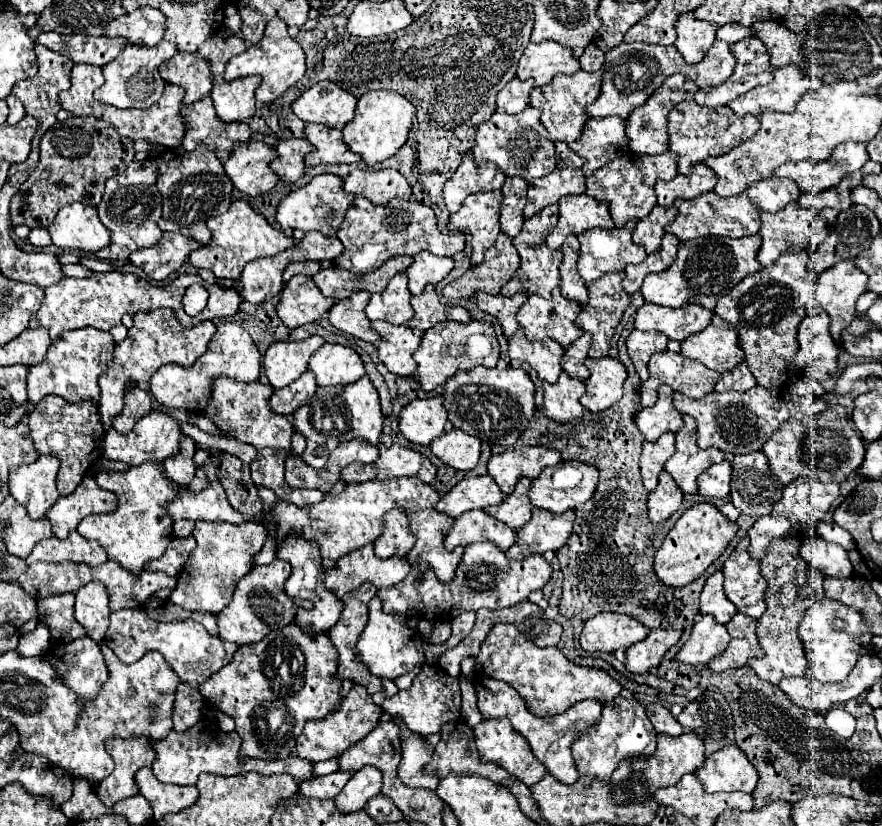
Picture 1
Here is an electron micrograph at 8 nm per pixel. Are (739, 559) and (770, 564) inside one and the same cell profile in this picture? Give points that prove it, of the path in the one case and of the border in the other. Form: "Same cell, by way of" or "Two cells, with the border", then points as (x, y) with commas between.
Two cells, with the border (758, 621), (762, 617), (762, 614), (764, 614), (767, 608), (765, 601), (767, 582), (766, 579), (760, 574), (759, 561)

